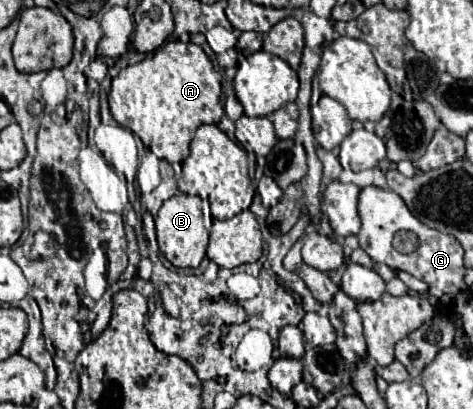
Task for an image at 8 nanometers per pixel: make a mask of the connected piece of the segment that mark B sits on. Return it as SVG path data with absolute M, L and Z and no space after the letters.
M204 192L204 196L176 194L170 200L166 200L156 216L158 246L160 246L160 252L164 254L164 258L176 268L198 268L198 264L206 256L209 233L214 220L218 219L214 219L210 212L206 192Z

